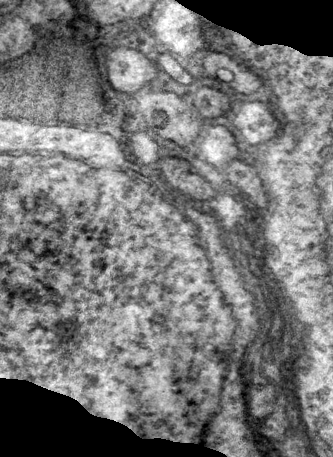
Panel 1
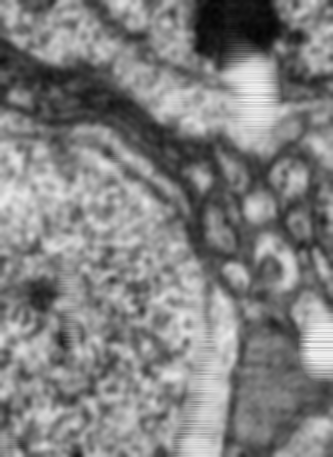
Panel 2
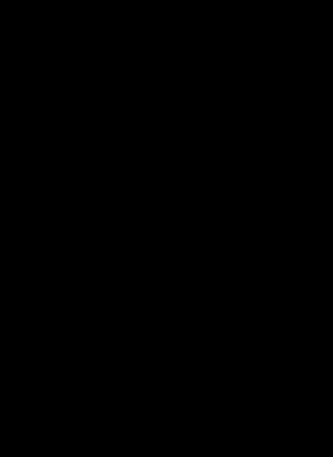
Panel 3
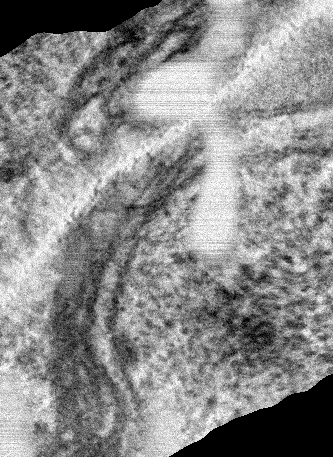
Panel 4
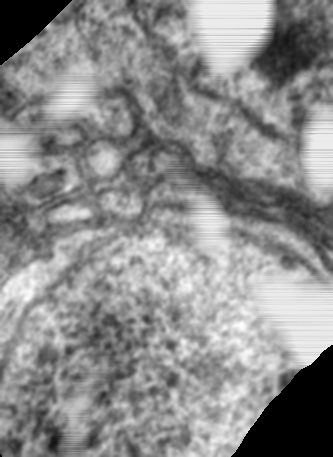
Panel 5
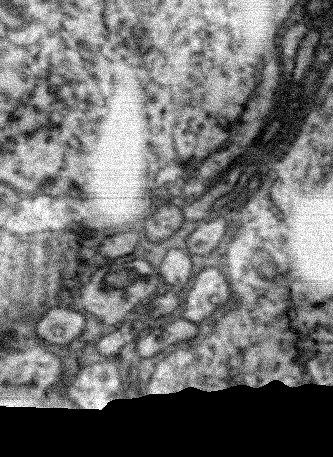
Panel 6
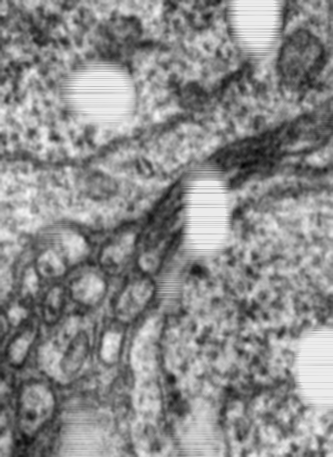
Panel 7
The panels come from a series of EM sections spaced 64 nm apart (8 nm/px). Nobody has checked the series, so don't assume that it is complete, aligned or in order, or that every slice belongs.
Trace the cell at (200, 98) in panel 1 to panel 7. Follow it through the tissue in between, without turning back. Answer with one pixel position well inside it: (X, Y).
(55, 299)

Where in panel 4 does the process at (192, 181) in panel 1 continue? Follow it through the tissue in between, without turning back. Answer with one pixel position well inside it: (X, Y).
(140, 190)

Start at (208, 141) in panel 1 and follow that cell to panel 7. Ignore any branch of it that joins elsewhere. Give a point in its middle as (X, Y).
(90, 289)

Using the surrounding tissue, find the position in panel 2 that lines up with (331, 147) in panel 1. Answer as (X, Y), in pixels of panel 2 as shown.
(287, 91)

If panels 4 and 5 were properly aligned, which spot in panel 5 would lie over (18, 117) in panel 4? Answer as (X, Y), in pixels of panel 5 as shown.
(138, 40)

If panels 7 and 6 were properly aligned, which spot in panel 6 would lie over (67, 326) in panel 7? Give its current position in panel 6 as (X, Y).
(134, 291)

